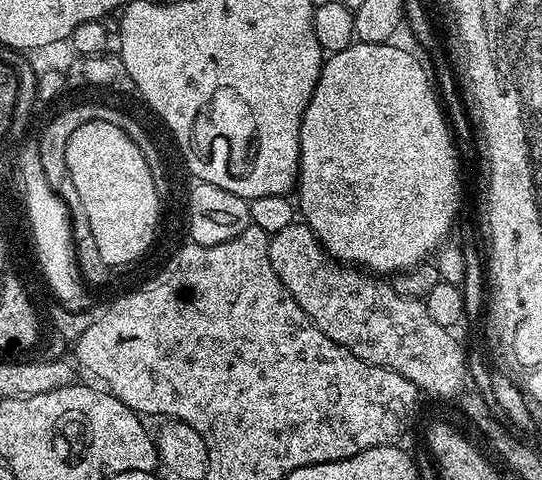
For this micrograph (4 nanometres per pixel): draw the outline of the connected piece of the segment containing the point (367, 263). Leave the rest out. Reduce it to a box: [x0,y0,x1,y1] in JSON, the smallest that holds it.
[295,42,461,274]

